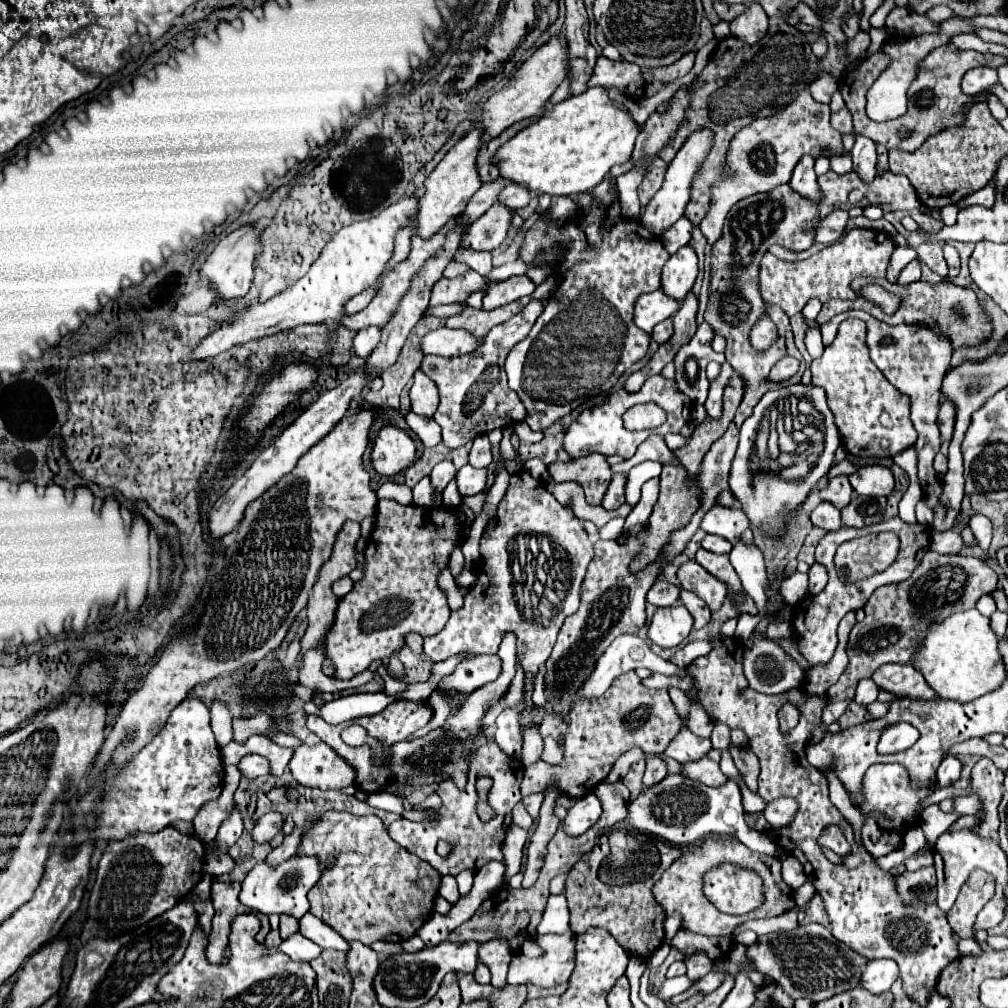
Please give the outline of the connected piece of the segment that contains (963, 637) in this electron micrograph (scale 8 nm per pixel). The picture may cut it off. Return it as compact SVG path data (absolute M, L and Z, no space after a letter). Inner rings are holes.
M977 609L933 621L927 627L925 639L919 643L911 663L923 673L927 685L941 699L953 699L961 703L975 701L981 695L999 689L999 685L1005 681L1005 665L997 651L997 637L989 627L989 619Z

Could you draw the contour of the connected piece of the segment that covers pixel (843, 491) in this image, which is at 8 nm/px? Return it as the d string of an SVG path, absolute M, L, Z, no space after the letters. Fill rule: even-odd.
M845 475L829 479L829 483L819 491L821 501L829 501L837 509L843 509L851 501L851 495L853 495L853 489Z

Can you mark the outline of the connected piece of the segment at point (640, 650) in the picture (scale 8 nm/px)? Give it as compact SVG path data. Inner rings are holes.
M619 635L619 639L607 647L603 657L599 657L591 677L579 691L579 697L595 697L599 693L605 693L615 677L639 667L647 667L655 673L665 675L673 675L679 671L677 665L655 655L649 643L643 641L639 635Z

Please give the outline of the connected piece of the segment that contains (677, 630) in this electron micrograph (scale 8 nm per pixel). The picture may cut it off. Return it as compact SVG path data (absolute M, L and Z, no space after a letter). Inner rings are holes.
M675 603L665 609L657 609L649 623L649 639L659 647L677 647L681 645L693 627L693 617L685 605Z

